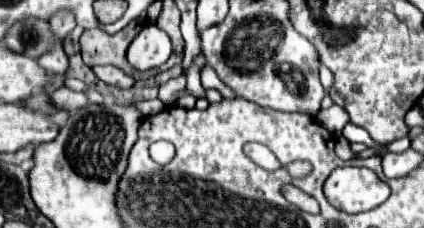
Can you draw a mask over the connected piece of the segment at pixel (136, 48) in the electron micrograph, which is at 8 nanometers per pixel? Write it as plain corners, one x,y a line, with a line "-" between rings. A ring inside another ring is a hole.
155,24
145,26
127,50
127,60
137,70
157,68
157,66
165,64
169,56
171,56
171,40

